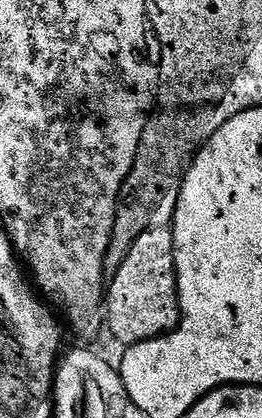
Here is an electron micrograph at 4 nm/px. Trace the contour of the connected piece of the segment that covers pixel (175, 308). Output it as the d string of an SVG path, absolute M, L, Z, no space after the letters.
M155 224L143 230L143 234L139 234L139 238L135 238L135 242L131 246L131 250L127 250L127 258L123 258L123 262L112 273L111 279L107 284L107 328L114 332L117 336L122 336L125 342L136 342L146 340L150 336L162 335L177 327L181 322L181 303L179 302L179 294L177 293L177 267L175 266L175 238L173 237L172 227L165 224Z

